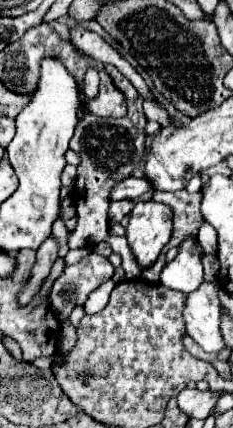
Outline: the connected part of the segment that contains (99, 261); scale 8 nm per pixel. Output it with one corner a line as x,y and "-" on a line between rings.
91,252
77,264
67,266
55,280
51,290
51,308
63,322
69,318
71,310
83,306
87,296
113,276
113,266
107,258

